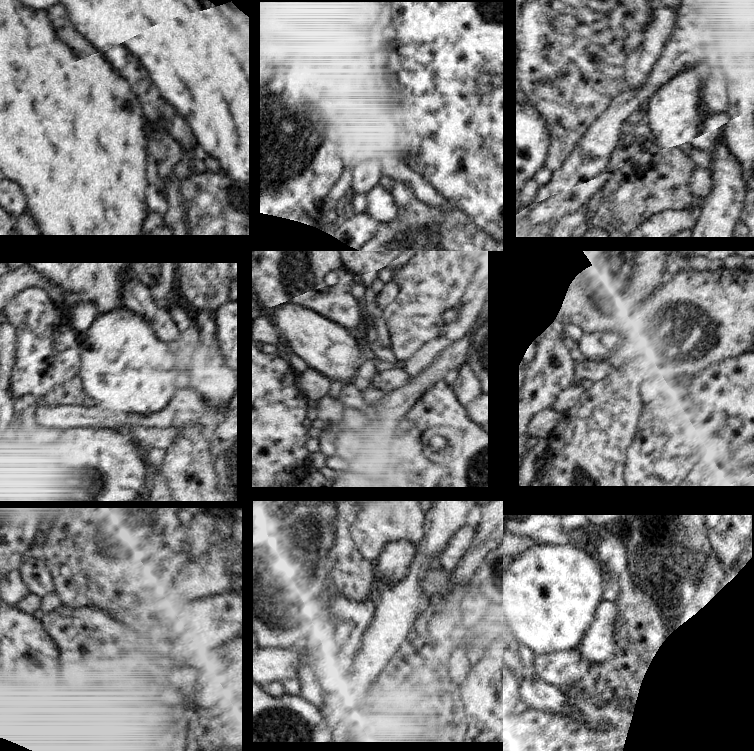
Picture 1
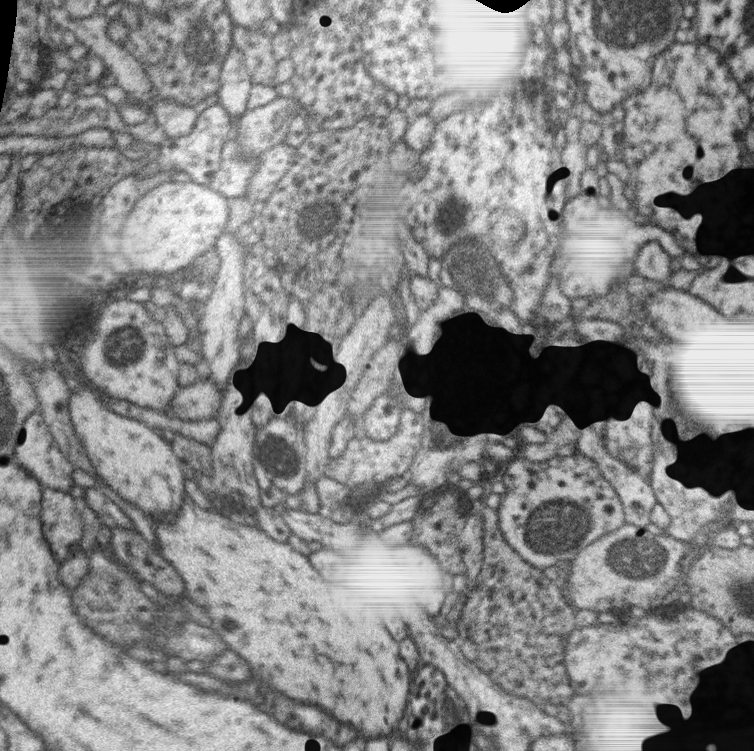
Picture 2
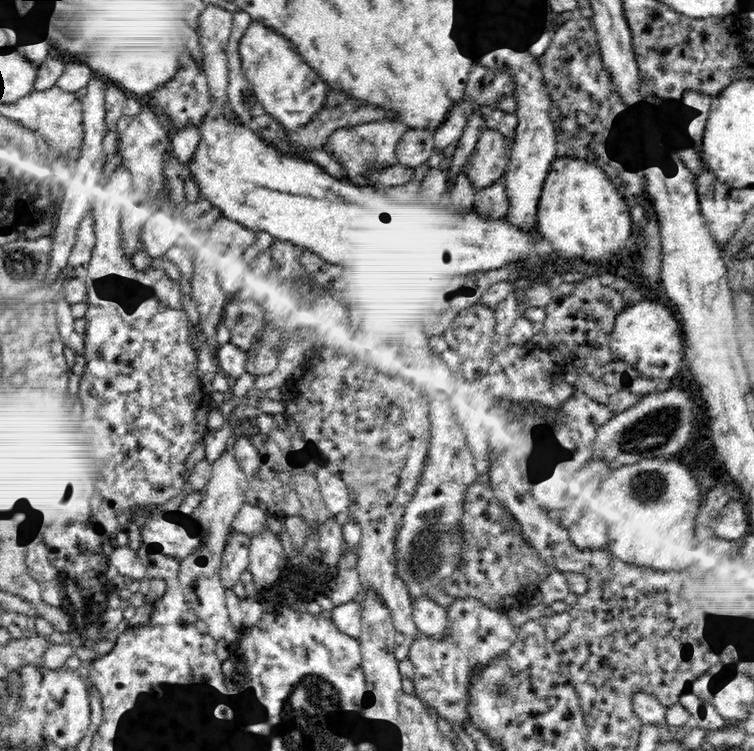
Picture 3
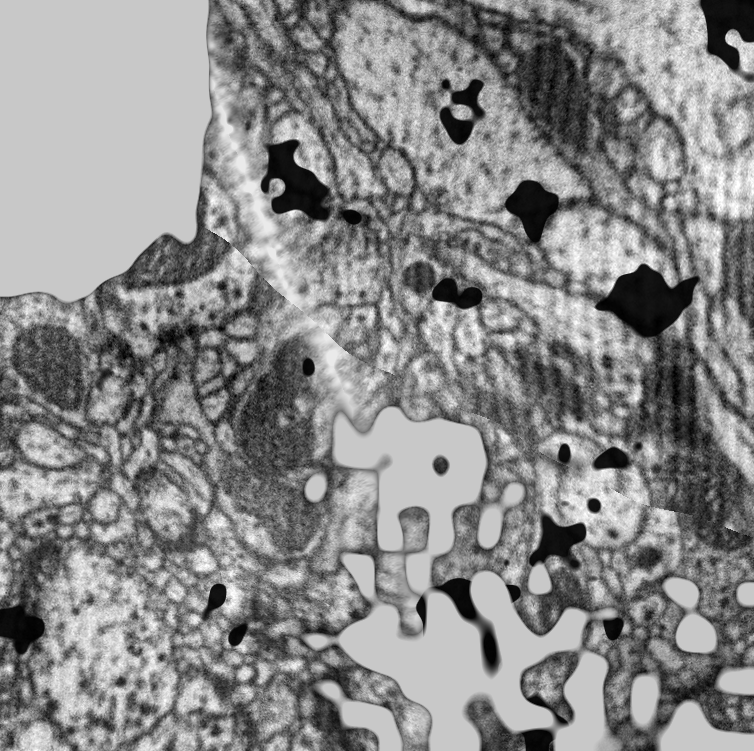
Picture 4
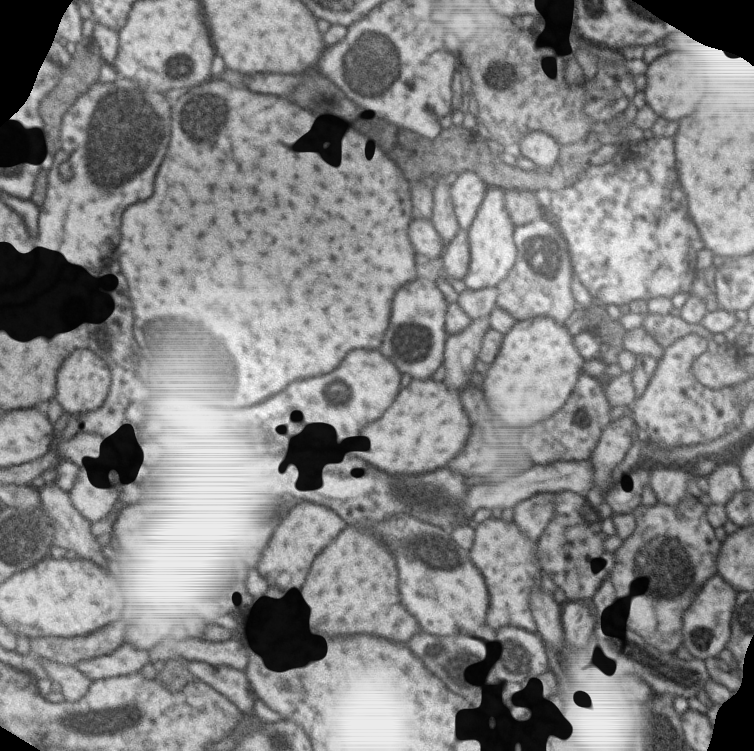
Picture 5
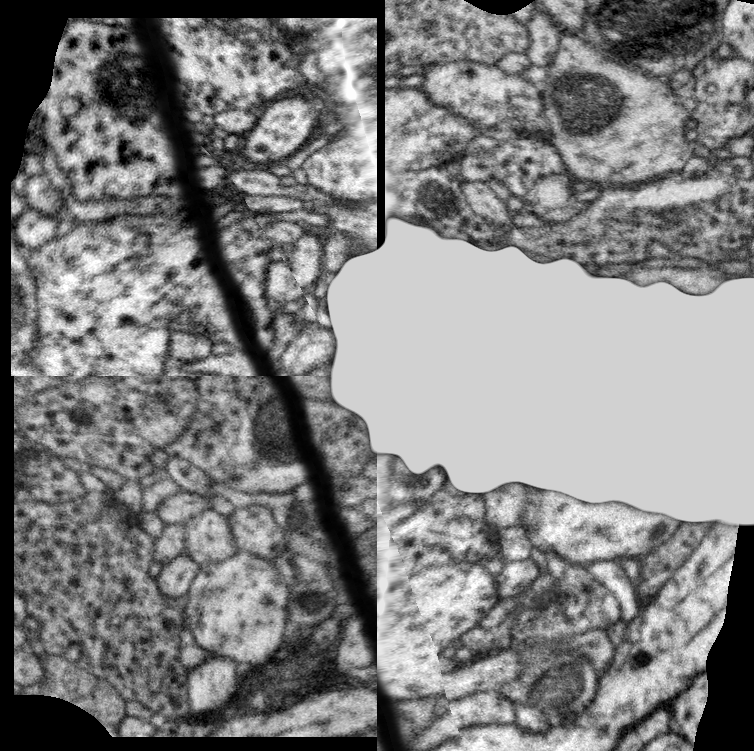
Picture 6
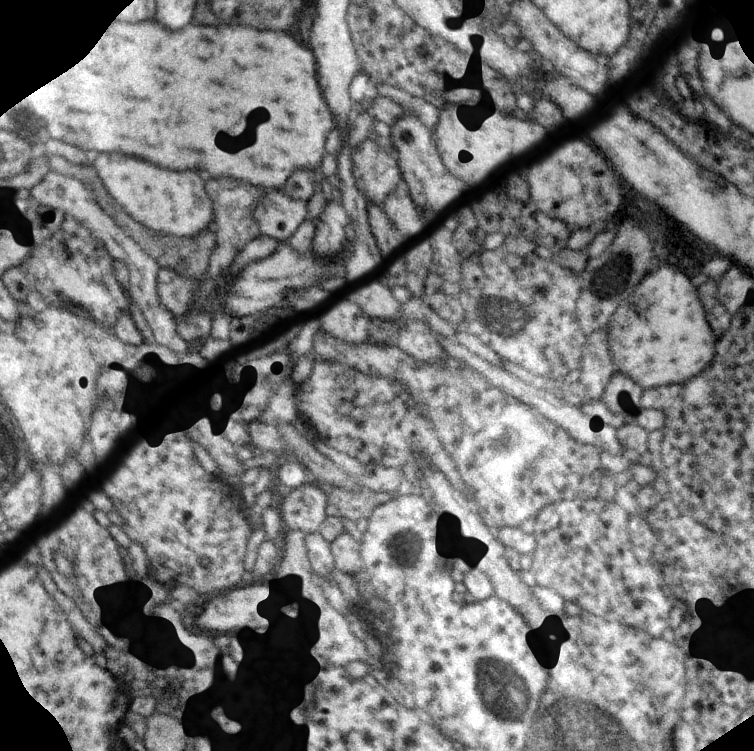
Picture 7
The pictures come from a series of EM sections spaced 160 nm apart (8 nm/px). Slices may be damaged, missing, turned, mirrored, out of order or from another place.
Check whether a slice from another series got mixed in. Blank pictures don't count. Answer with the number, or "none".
5

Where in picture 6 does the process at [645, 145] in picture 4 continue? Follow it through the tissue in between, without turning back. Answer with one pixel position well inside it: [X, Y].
[486, 707]

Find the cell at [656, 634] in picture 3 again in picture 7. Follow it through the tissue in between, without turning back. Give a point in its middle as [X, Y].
[734, 434]

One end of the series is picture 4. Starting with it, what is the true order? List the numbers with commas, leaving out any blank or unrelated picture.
4, 2, 1, 6, 7, 3

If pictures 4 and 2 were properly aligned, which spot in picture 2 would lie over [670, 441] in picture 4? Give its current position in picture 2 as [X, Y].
[75, 278]

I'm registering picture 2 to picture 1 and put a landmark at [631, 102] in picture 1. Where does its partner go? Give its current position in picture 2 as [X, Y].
[461, 594]

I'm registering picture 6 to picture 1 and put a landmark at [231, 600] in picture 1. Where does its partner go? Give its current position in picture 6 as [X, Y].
[216, 539]

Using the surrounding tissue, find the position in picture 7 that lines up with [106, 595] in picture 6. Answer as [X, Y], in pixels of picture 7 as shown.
[741, 439]

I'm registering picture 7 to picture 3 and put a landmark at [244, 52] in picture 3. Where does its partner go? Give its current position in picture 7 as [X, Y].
[105, 190]

